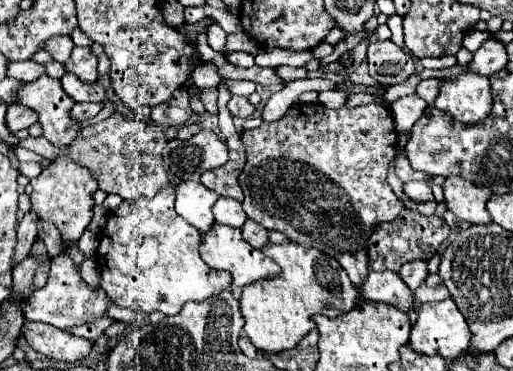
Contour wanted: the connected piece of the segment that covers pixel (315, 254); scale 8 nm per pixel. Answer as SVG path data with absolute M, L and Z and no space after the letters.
M267 243L261 251L281 267L281 275L245 287L239 301L245 319L243 331L257 351L277 355L295 347L315 327L313 315L335 319L357 305L357 289L333 257L325 257L325 253L297 243Z

